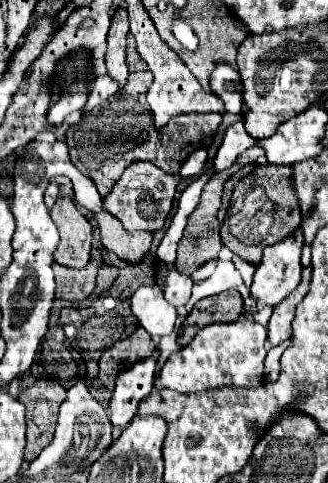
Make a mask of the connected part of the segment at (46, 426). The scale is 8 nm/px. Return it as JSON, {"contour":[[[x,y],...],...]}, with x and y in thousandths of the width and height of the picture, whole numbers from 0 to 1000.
{"contour":[[[110,787],[79,803],[55,828],[79,841],[79,940],[73,948],[104,952],[128,928],[140,928],[165,903],[171,861],[201,807],[171,787]]]}

